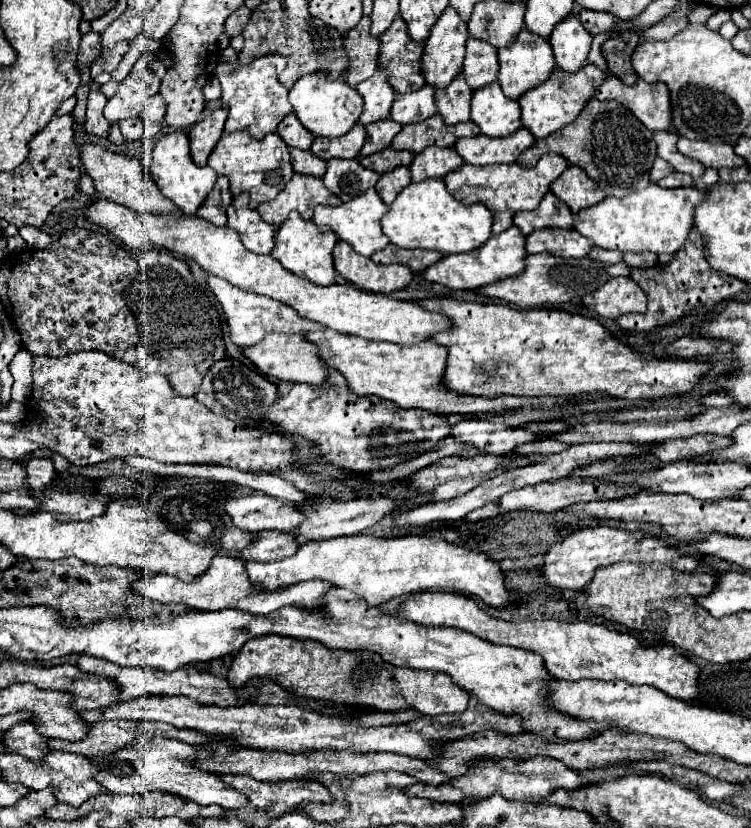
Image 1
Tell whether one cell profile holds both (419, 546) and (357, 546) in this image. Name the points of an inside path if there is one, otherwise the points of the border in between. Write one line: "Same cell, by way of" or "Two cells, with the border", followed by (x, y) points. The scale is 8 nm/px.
Same cell, by way of (388, 543)

